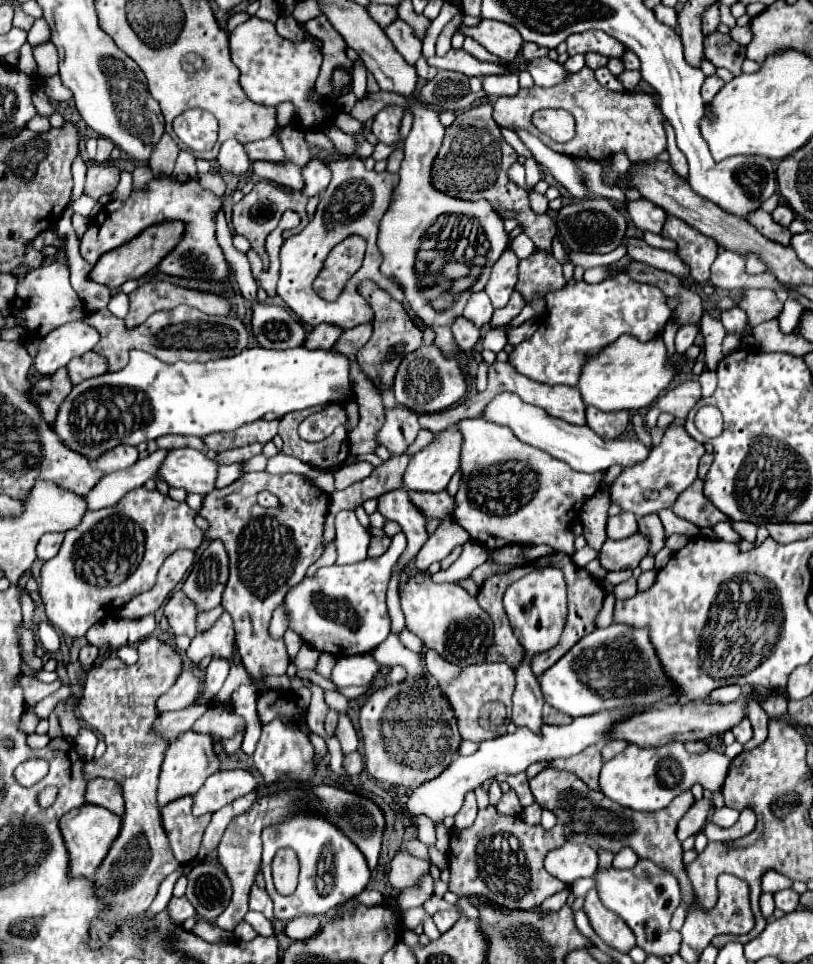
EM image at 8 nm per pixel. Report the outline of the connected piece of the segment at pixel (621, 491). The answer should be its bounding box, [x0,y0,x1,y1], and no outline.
[612,426,704,516]

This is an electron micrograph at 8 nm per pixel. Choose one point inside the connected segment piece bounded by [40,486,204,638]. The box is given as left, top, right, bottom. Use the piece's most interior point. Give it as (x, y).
(114, 554)

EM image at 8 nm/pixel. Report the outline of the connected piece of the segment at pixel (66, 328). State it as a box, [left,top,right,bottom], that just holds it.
[34,322,100,376]

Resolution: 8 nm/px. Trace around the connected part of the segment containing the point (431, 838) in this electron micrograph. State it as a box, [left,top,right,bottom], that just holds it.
[418,815,436,846]

